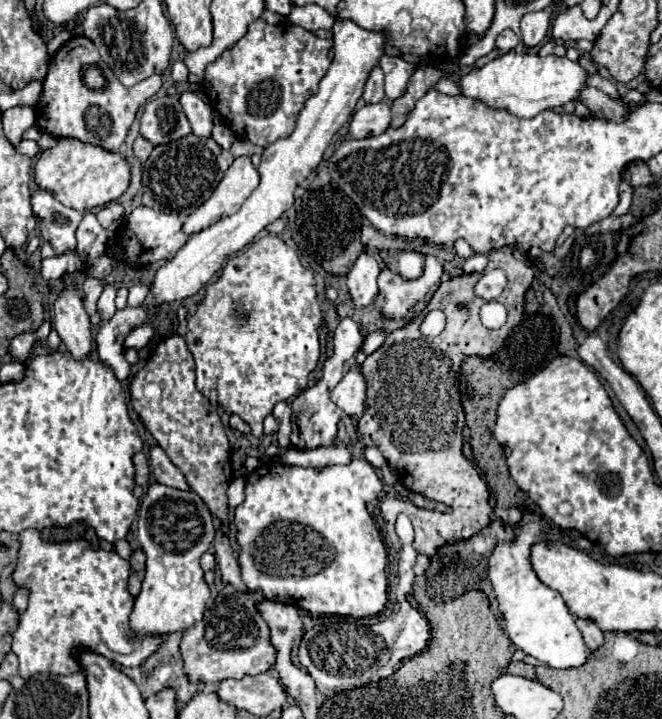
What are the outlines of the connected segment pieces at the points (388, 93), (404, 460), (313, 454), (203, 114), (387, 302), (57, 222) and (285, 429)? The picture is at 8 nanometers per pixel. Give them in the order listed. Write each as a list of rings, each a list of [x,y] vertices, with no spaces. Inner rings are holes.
[[[386,55],[386,65],[380,67],[385,75],[384,92],[387,100],[397,100],[405,94],[407,82],[416,70],[414,64],[408,63],[401,57]]]
[[[509,246],[489,252],[487,268],[503,268],[509,280],[503,296],[499,298],[499,302],[507,308],[507,324],[501,330],[487,330],[481,324],[479,308],[485,304],[485,300],[473,294],[477,274],[463,274],[443,282],[427,304],[429,310],[441,310],[447,314],[447,328],[437,338],[423,336],[419,326],[411,322],[409,326],[391,332],[381,348],[369,354],[361,366],[367,382],[367,410],[357,424],[359,438],[365,442],[365,446],[377,446],[383,452],[405,488],[451,508],[451,512],[433,512],[421,510],[411,502],[403,502],[401,498],[385,498],[381,502],[381,516],[395,550],[401,548],[401,542],[395,534],[395,518],[399,512],[411,516],[415,532],[443,532],[451,522],[453,528],[447,530],[445,538],[415,538],[415,550],[429,558],[443,544],[475,536],[491,520],[493,510],[489,506],[487,484],[475,466],[461,454],[465,414],[459,400],[459,366],[467,354],[489,358],[501,348],[509,332],[521,322],[525,302],[523,296],[531,286],[534,272],[524,261],[513,256]]]
[[[331,444],[331,446],[323,446],[323,448],[315,448],[315,450],[287,450],[279,456],[279,462],[283,464],[291,464],[291,466],[311,466],[311,468],[319,468],[319,466],[331,466],[331,464],[339,464],[345,466],[353,460],[351,448],[343,446],[343,444]]]
[[[183,92],[179,102],[193,128],[193,134],[199,138],[209,138],[213,128],[213,108],[203,102],[195,92]]]
[[[427,256],[423,276],[415,280],[403,280],[399,274],[391,272],[389,268],[381,270],[379,274],[379,294],[375,298],[375,308],[389,320],[405,320],[409,310],[423,300],[433,286],[441,280],[443,266],[435,256]]]
[[[35,190],[31,194],[31,210],[39,222],[43,240],[49,242],[57,254],[75,250],[75,230],[83,218],[81,212],[63,206],[47,190]]]
[[[279,402],[275,408],[273,408],[273,416],[279,424],[279,432],[277,432],[277,442],[279,446],[285,450],[291,442],[289,442],[289,436],[291,436],[291,404],[289,402]]]

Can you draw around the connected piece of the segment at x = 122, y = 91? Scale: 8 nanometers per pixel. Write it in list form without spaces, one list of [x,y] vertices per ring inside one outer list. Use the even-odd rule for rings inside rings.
[[[77,36],[65,42],[49,64],[49,74],[43,82],[41,98],[35,104],[37,126],[41,132],[53,138],[77,138],[85,144],[95,144],[107,152],[119,152],[139,106],[145,104],[159,88],[161,88],[159,74],[151,74],[149,78],[133,84],[131,88],[123,86],[101,60],[95,44],[85,36]],[[87,66],[97,66],[103,70],[107,78],[107,86],[103,90],[91,90],[83,84],[83,70]]]

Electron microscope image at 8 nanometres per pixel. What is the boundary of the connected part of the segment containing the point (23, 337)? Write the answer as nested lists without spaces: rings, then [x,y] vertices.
[[[43,322],[39,330],[17,335],[11,340],[9,354],[13,356],[15,362],[25,362],[25,360],[31,356],[33,346],[35,346],[39,340],[45,340],[45,338],[49,336],[49,332],[51,332],[51,324],[49,324],[49,322]]]

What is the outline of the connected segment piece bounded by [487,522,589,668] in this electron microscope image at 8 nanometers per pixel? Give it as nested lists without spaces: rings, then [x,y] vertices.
[[[527,522],[513,542],[501,542],[491,552],[487,578],[503,616],[503,630],[517,648],[551,668],[581,666],[589,650],[575,626],[575,618],[569,614],[563,598],[547,588],[533,572],[529,556],[531,546],[537,542],[543,542],[543,528],[537,522]]]

